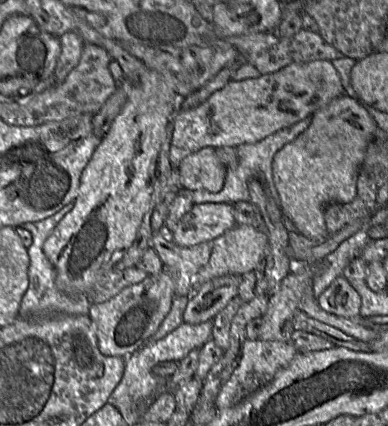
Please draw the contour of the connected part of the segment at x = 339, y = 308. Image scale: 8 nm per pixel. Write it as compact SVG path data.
M343 276L336 278L317 300L323 310L334 315L345 318L360 315L361 296Z

